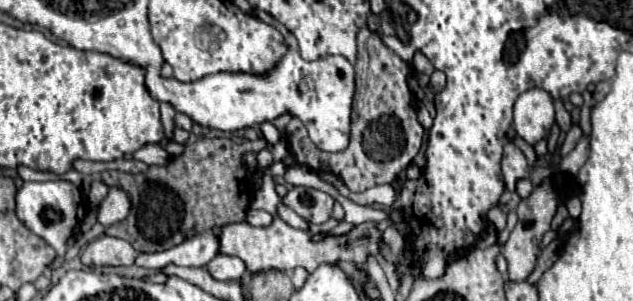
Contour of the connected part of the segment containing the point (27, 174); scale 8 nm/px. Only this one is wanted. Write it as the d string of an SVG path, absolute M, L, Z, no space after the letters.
M20 166L18 168L18 174L22 180L50 180L50 178L56 178L54 174L50 172L38 172L38 170L32 170L32 168L26 168L26 166Z

